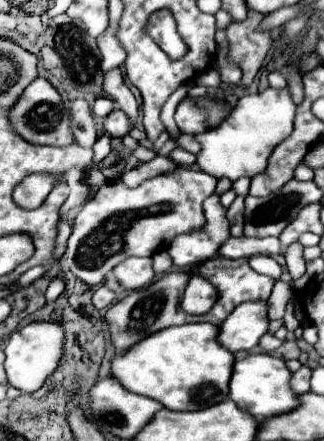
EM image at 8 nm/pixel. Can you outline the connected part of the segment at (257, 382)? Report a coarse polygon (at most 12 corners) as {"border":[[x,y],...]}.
{"border":[[239,355],[229,397],[257,419],[299,407],[273,355]]}

